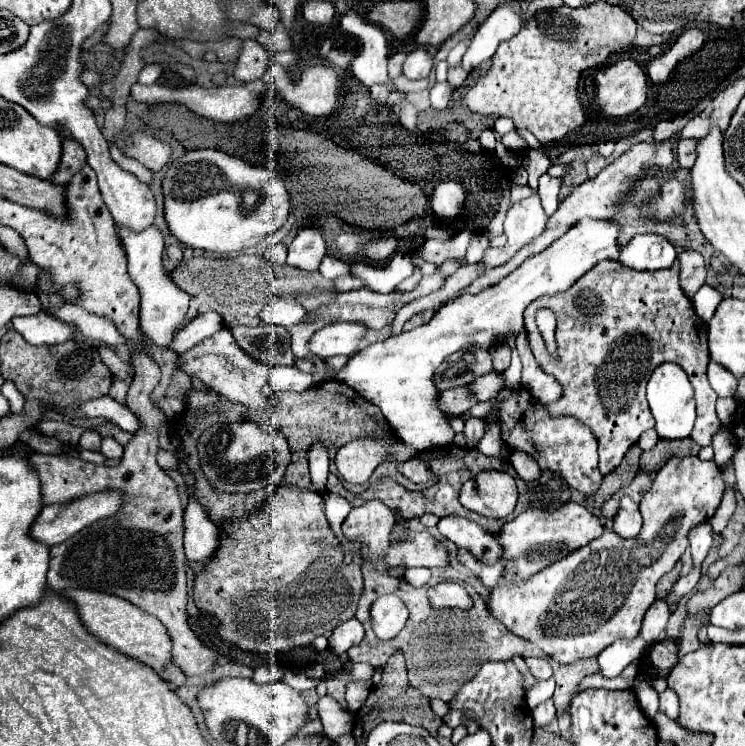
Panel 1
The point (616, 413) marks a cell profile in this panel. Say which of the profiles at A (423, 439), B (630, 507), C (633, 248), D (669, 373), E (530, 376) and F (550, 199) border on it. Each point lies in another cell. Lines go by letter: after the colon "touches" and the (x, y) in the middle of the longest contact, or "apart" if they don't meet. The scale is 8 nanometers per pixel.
A: touches (567, 289)
B: apart
C: touches (645, 269)
D: touches (675, 364)
E: touches (543, 369)
F: apart

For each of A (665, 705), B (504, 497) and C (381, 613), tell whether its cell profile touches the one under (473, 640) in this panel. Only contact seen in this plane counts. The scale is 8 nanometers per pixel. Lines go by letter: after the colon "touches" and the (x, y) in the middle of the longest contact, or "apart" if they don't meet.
A: apart
B: apart
C: touches (370, 616)

